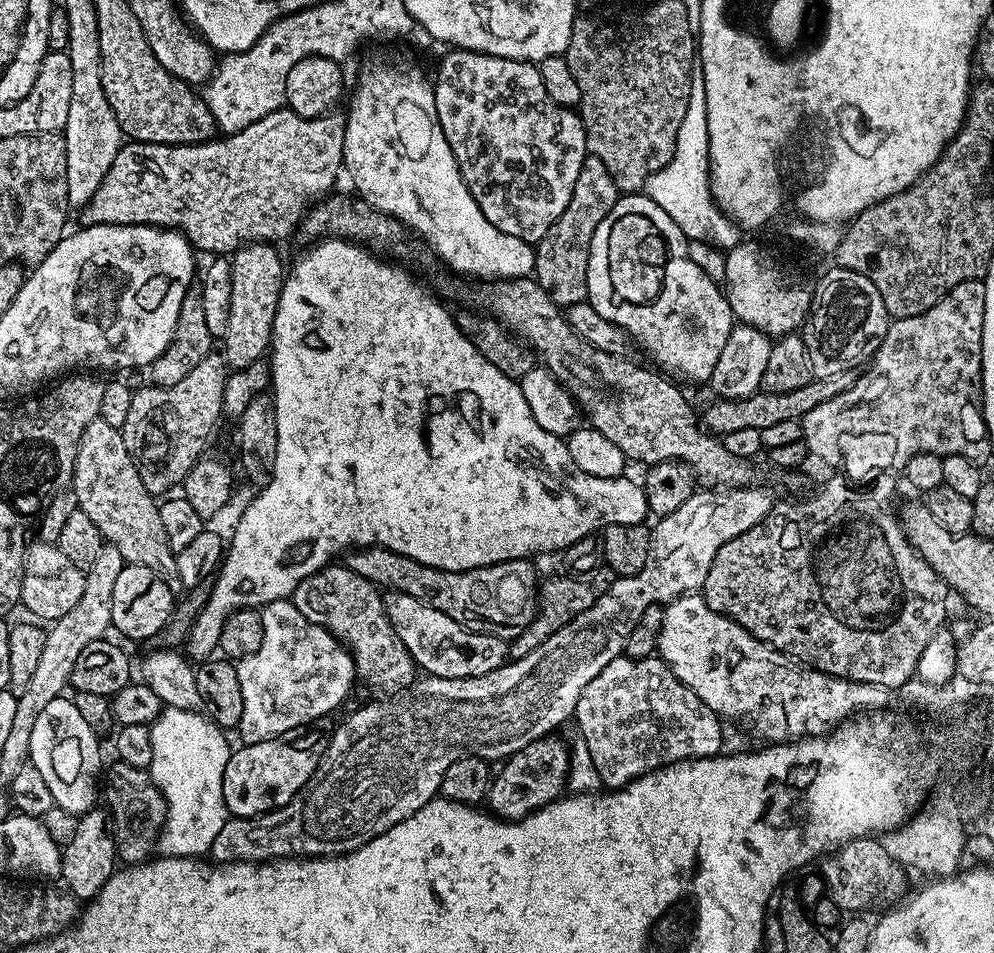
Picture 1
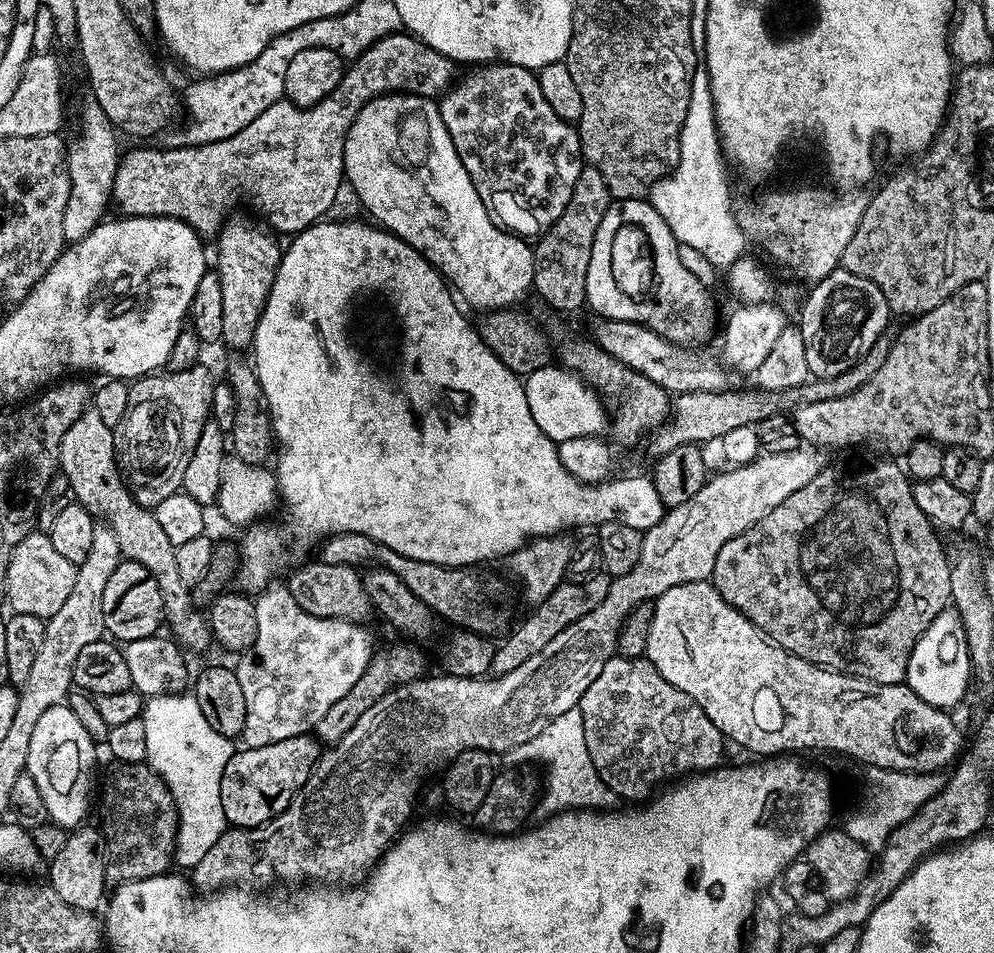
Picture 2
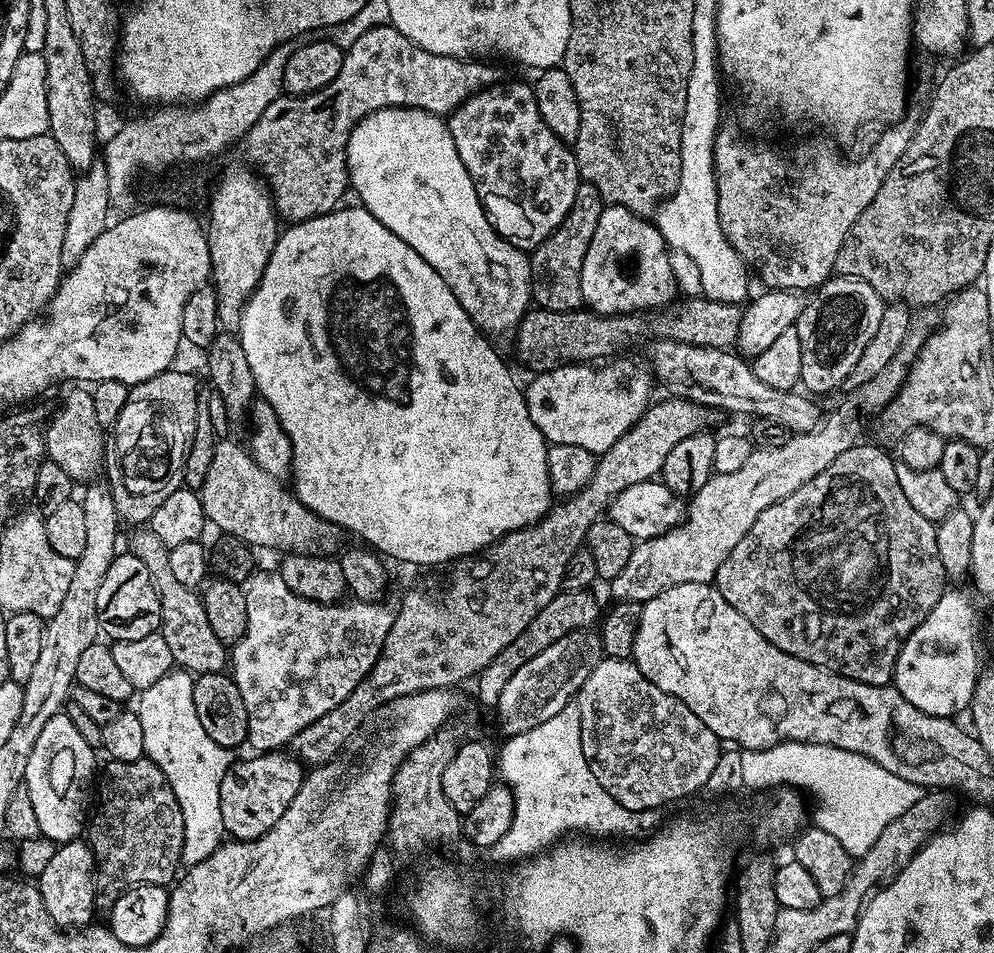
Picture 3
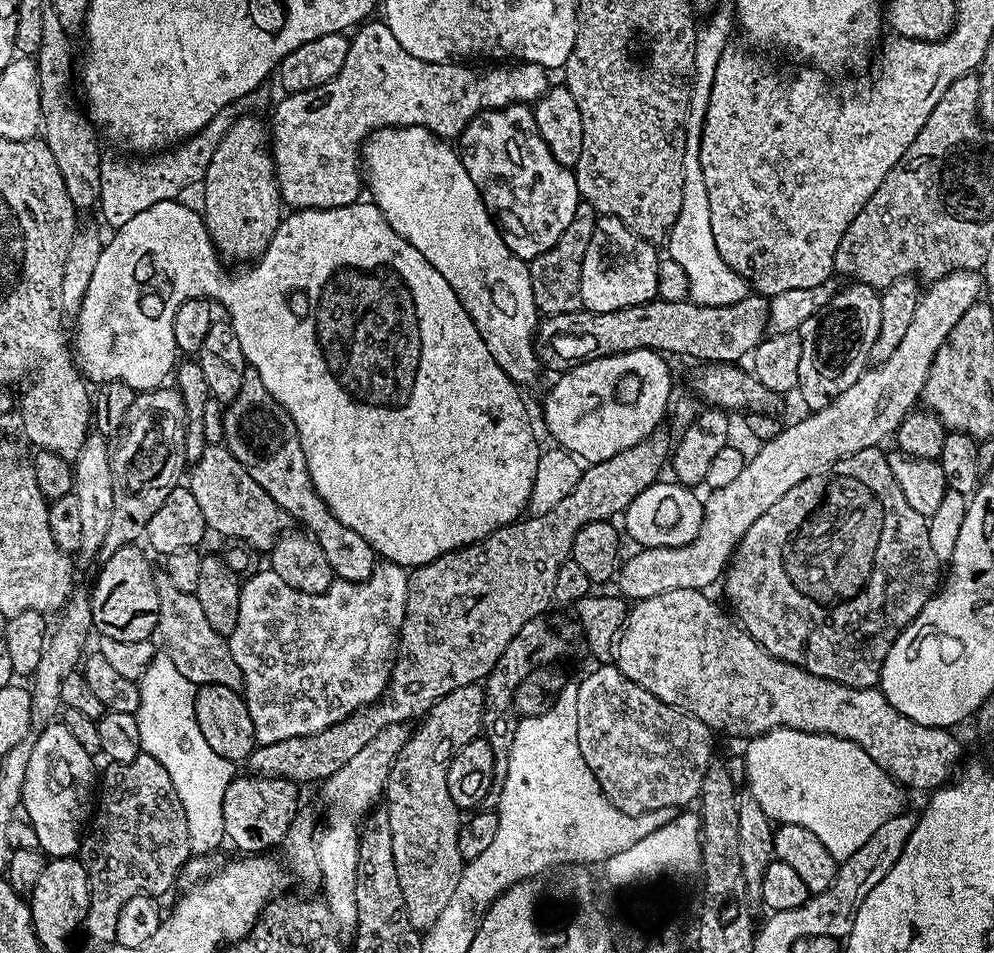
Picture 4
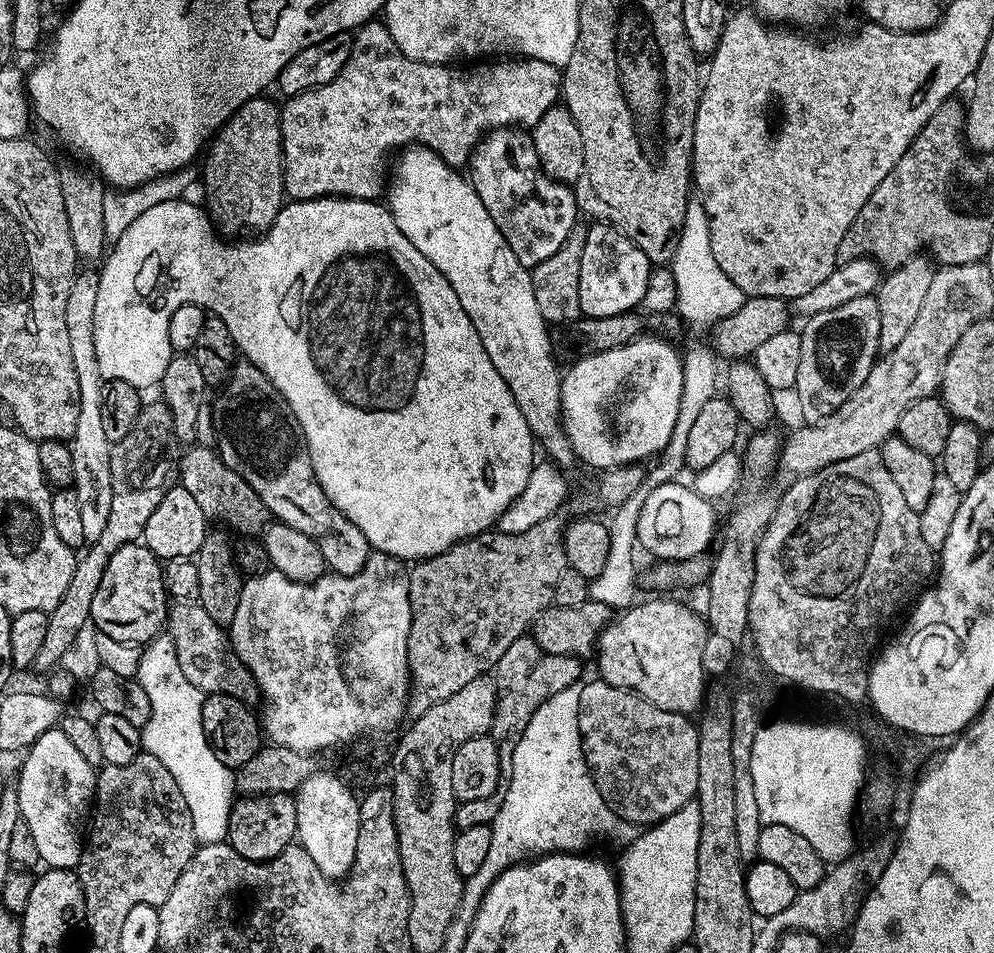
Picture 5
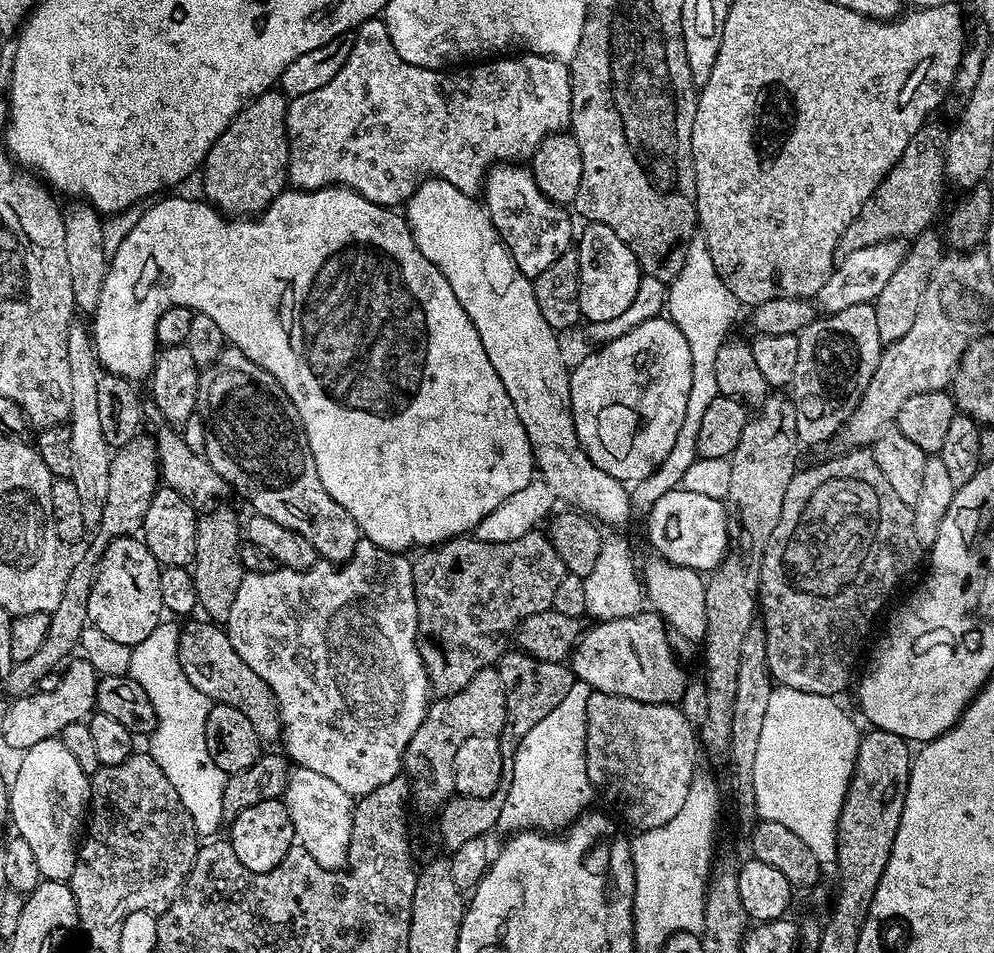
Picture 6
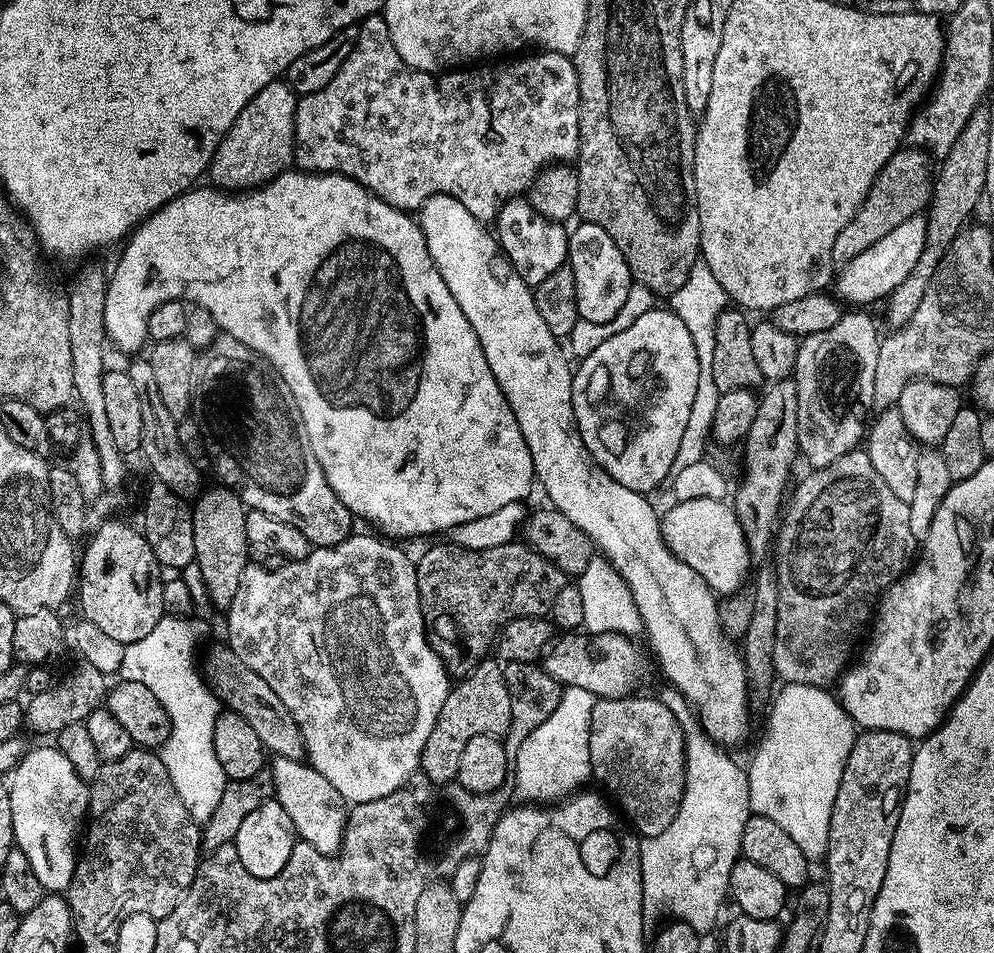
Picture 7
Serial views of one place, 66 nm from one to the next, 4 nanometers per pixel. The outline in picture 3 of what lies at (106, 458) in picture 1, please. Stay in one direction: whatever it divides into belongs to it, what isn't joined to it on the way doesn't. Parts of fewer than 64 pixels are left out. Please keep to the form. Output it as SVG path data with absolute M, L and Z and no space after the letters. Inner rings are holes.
M72 386L64 396L64 401L60 404L60 409L56 412L56 417L49 422L48 428L43 429L44 451L47 459L58 462L62 470L73 482L88 482L92 476L101 468L106 460L106 436L105 429L98 422L94 411L94 398L91 391L84 386ZM85 388L85 389L84 389ZM104 460L104 461L103 461ZM92 476L92 477L91 477ZM136 530L132 536L131 555L138 557L150 570L152 585L160 595L160 626L159 633L166 638L166 646L170 646L170 654L173 661L183 671L189 674L210 674L211 672L223 672L229 667L230 652L210 630L209 619L203 609L201 593L199 591L182 586L174 573L170 571L170 558L168 547L150 530Z

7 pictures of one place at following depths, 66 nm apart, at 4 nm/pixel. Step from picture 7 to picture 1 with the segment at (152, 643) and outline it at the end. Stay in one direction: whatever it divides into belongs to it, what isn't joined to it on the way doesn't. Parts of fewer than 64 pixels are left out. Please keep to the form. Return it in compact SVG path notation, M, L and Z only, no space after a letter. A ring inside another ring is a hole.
M165 707L160 716L150 726L152 730L152 745L154 758L150 775L164 795L168 807L168 817L164 819L163 829L158 837L159 847L166 856L203 857L211 853L214 838L218 838L222 826L230 818L230 813L224 795L222 794L222 778L226 774L226 762L232 757L233 749L228 748L225 729L209 720L203 711L180 710Z

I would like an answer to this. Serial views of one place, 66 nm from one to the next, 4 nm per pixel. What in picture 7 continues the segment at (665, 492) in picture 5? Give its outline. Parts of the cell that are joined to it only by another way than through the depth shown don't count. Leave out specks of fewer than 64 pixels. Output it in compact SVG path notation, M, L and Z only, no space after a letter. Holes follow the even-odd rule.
M694 498L673 503L668 513L663 513L660 530L668 541L668 549L690 570L702 574L708 587L717 594L736 594L741 591L744 579L749 579L750 555L742 526L731 503L714 498Z

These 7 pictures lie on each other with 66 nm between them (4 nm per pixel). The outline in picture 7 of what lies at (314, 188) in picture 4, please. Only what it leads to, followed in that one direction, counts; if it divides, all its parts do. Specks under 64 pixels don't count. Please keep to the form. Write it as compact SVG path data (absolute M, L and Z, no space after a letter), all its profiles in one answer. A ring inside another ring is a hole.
M383 15L368 16L360 21L356 28L356 44L350 50L346 62L338 66L338 74L334 74L334 78L330 78L330 82L326 82L322 90L309 96L301 96L296 101L295 167L302 172L336 172L339 176L349 176L354 182L367 188L373 196L394 206L399 212L415 213L430 197L446 194L458 198L458 202L462 202L462 206L466 206L466 210L470 210L474 218L482 222L495 221L500 205L504 201L527 193L536 180L536 175L553 162L575 161L580 150L580 91L575 63L562 54L543 50L505 60L508 60L505 64L489 63L492 65L482 69L481 72L468 72L472 70L449 70L443 74L418 72L415 68L406 66L402 58L398 58L398 50L394 50L394 42L390 42L390 34Z

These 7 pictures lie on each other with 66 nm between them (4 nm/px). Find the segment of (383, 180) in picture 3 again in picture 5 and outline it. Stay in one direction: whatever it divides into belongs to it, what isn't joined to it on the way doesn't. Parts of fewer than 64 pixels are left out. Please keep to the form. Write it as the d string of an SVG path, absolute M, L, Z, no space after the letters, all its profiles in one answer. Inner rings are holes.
M409 146L399 156L400 161L397 164L395 161L394 175L386 188L386 207L398 230L402 230L402 234L406 234L406 238L410 238L410 242L414 242L414 246L418 246L418 250L422 250L429 262L444 275L446 282L454 286L454 294L458 294L462 310L466 310L474 322L474 330L478 330L478 338L482 338L482 346L486 346L486 354L490 354L494 370L498 370L506 386L510 386L514 402L518 402L518 410L522 410L522 418L526 418L526 426L530 426L539 447L541 444L548 455L545 457L561 469L568 470L574 464L574 453L564 433L564 419L560 417L562 368L556 365L556 356L552 353L552 340L548 337L550 325L542 318L542 310L538 310L538 301L534 299L531 271L524 268L514 250L510 250L494 218L490 218L486 206L482 206L482 198L478 198L471 179L464 177L463 180L453 165L429 148Z

